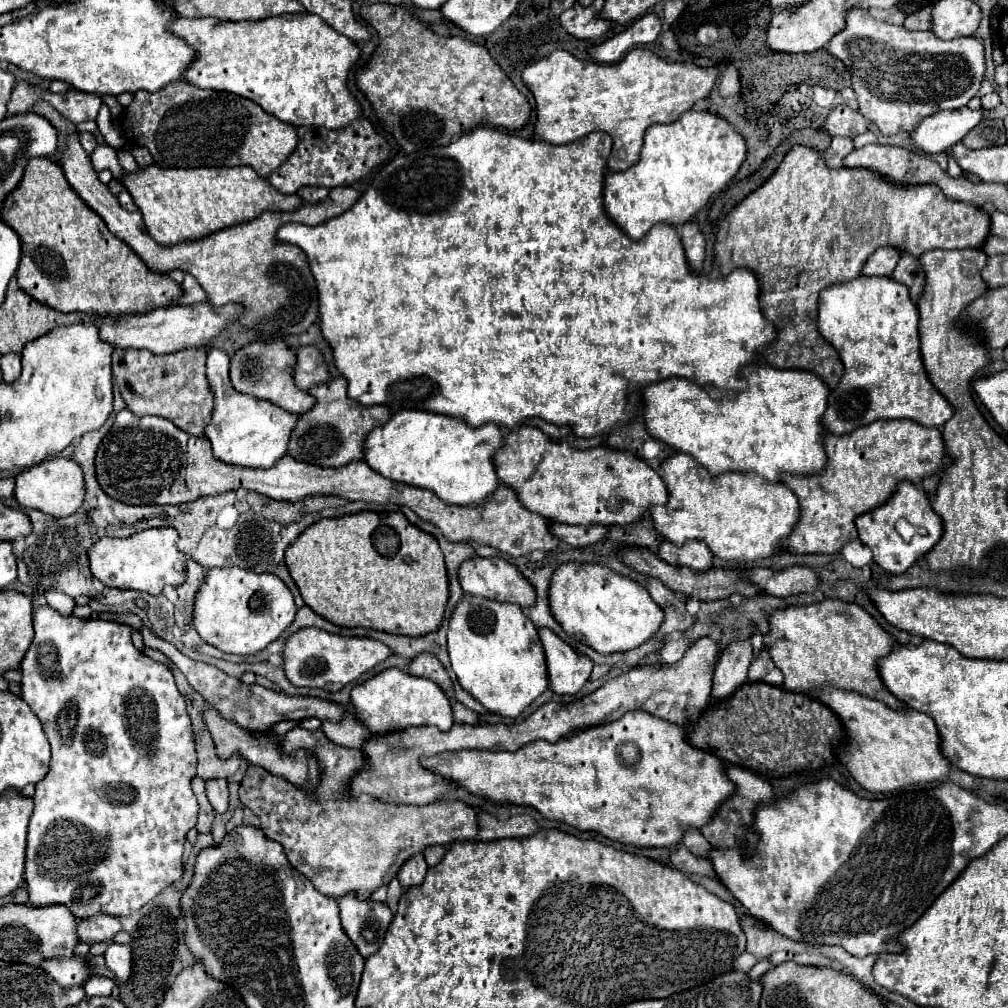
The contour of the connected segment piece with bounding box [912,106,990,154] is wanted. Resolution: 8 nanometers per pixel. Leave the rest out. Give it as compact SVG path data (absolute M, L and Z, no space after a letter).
M968 106L936 112L934 116L928 116L928 120L922 120L920 126L912 132L914 146L916 150L928 154L944 152L946 148L958 144L968 134L968 130L980 124L988 112L990 110L972 110Z

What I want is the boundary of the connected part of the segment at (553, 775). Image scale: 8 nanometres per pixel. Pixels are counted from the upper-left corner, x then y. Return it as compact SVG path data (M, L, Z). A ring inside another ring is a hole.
M628 712L616 722L572 732L554 744L536 740L516 752L460 750L426 758L422 766L448 780L456 780L472 794L496 802L532 806L548 820L564 822L584 832L594 830L608 840L632 846L678 846L686 830L708 824L716 804L722 804L732 796L726 764L700 748L692 748L692 744L684 740L684 726L656 720L656 716L648 716L648 712Z

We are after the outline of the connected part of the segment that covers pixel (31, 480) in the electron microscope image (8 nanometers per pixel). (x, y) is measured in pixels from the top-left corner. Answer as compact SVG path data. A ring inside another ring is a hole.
M50 458L36 468L28 468L16 476L14 496L22 508L34 508L58 518L72 516L80 508L80 504L84 504L84 472L72 458Z

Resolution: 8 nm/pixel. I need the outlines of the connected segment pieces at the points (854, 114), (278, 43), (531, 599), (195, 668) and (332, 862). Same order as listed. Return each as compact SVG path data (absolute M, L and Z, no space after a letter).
M844 104L836 106L826 124L824 124L824 130L830 134L830 136L848 136L848 138L856 138L858 134L864 134L868 130L868 120L858 112L858 110L852 110Z
M282 14L260 22L224 22L218 18L180 18L172 22L172 32L184 38L198 52L184 78L208 90L226 90L260 104L268 114L292 126L324 126L344 128L362 116L360 102L352 96L348 80L352 68L360 62L360 48L350 38L332 30L314 14Z
M474 558L464 562L460 566L460 584L464 592L472 596L484 596L498 602L512 602L524 610L536 604L536 588L532 588L532 584L528 584L528 580L524 580L520 572L516 572L516 566L506 562L504 558Z
M142 628L140 630L144 644L148 648L156 648L162 654L166 654L176 668L180 668L180 672L188 678L188 684L208 702L212 704L220 716L224 716L224 720L232 720L242 728L250 728L250 730L268 730L272 724L276 724L278 720L302 720L302 718L310 718L316 716L320 720L340 720L342 718L342 708L334 702L328 700L320 700L320 698L312 698L312 696L288 696L284 692L276 692L276 690L268 690L264 686L258 684L244 684L238 678L232 678L228 674L224 674L222 670L218 670L216 666L204 664L204 662L196 662L188 656L184 656L182 652L178 652L170 642L158 638L150 628Z
M300 726L278 736L280 750L292 754L300 748L308 750L320 764L320 780L316 792L310 794L292 782L272 776L264 768L248 764L240 782L240 802L250 808L262 822L268 838L280 842L290 864L302 872L318 892L340 898L356 892L360 898L388 884L400 866L414 854L432 844L450 844L476 840L480 810L460 800L432 802L426 806L386 804L372 796L350 796L350 782L356 774L370 768L362 750L344 748L326 738L322 730L304 730Z

